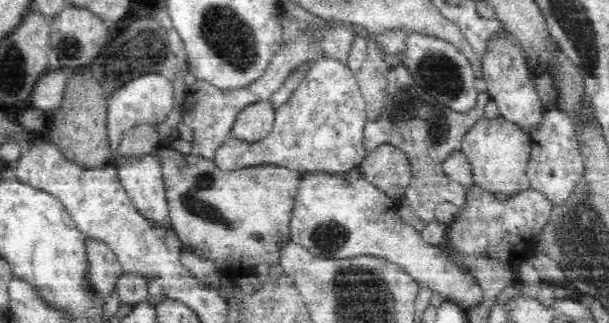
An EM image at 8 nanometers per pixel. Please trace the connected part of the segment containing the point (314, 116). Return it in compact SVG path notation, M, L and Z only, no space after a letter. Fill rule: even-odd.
M304 44L281 50L260 78L239 90L220 90L200 79L188 85L182 118L193 131L198 155L213 159L218 167L228 171L256 163L279 163L292 169L328 173L355 168L362 159L362 131L367 120L364 100L349 67L334 59L320 60L298 84L290 99L276 108L273 128L268 135L246 141L233 133L240 111L251 103L269 99L288 71L306 55L310 55L310 50Z

